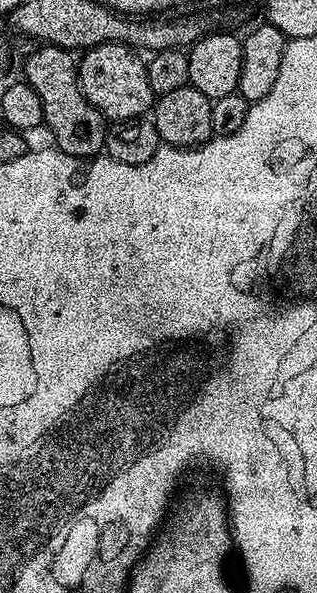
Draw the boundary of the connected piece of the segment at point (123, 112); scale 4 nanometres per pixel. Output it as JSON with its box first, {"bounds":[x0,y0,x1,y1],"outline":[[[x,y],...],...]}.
{"bounds":[78,43,154,120],"outline":[[[103,43],[87,48],[78,59],[78,78],[86,101],[90,101],[105,120],[139,119],[153,110],[154,96],[148,68],[145,60],[131,47],[121,43]]]}

